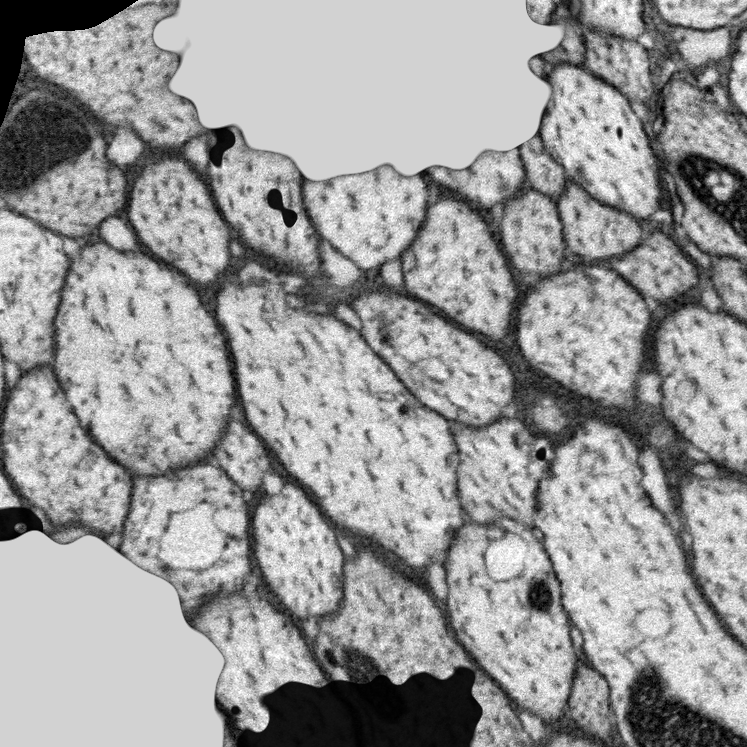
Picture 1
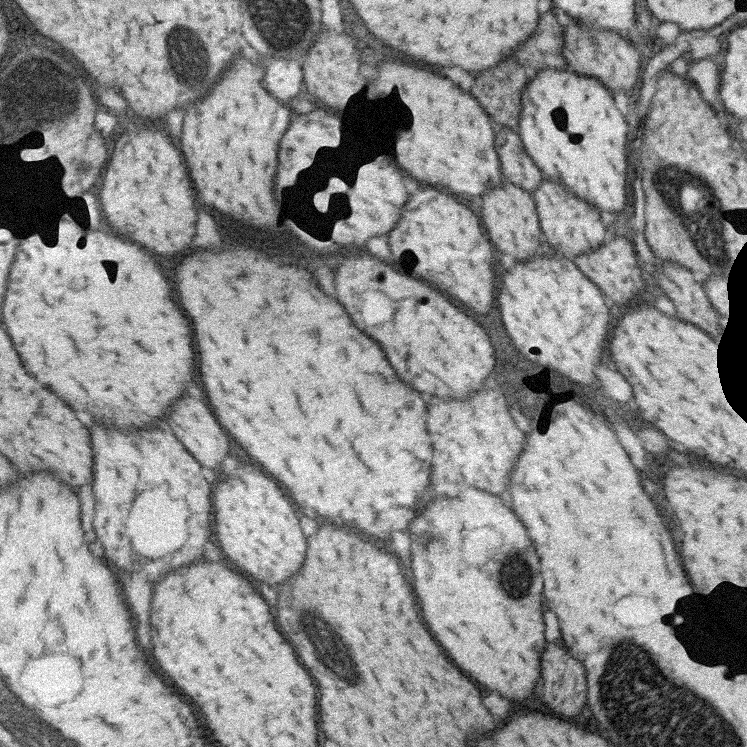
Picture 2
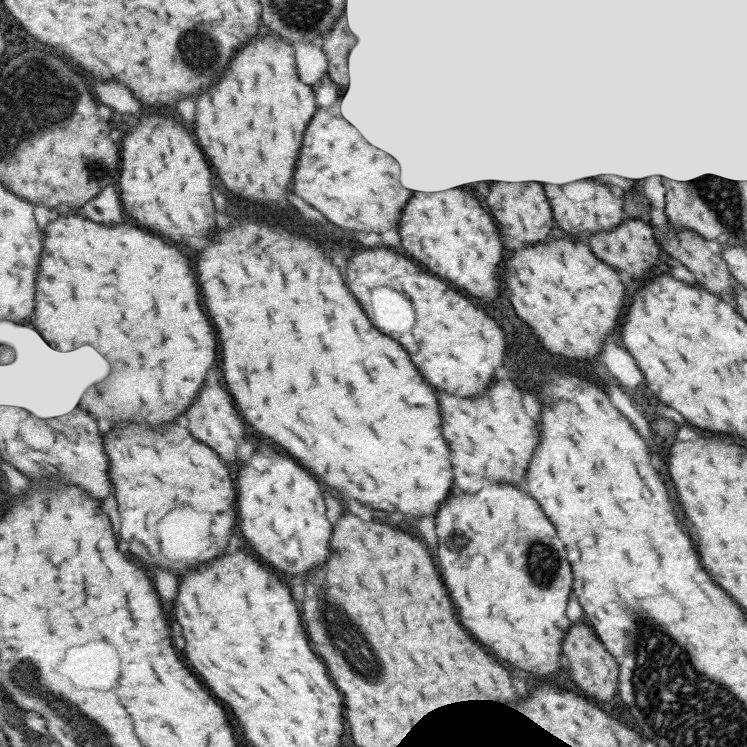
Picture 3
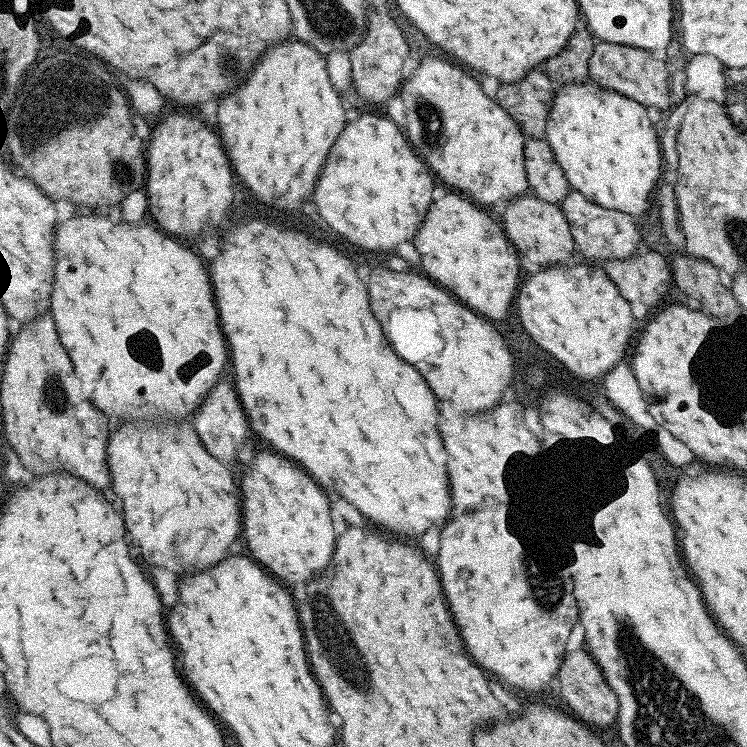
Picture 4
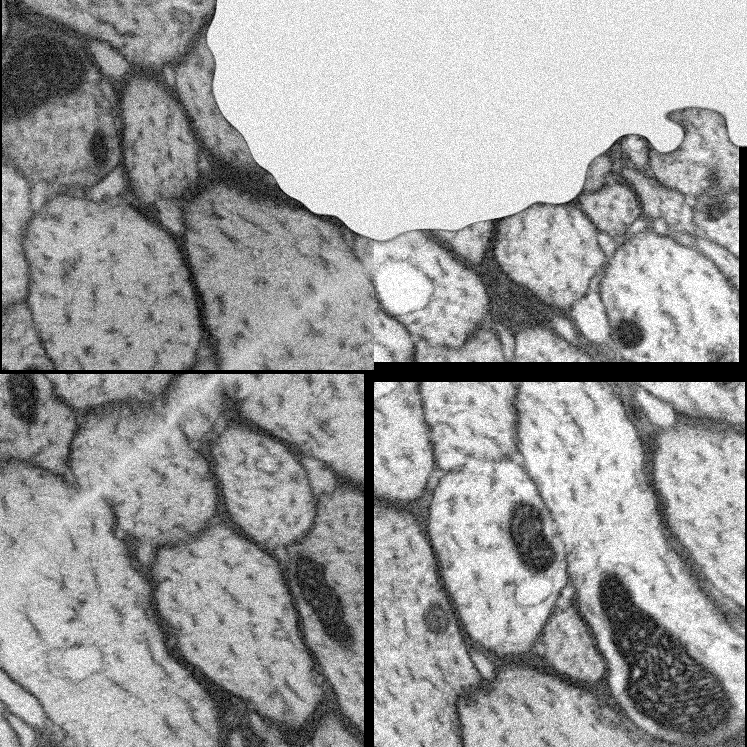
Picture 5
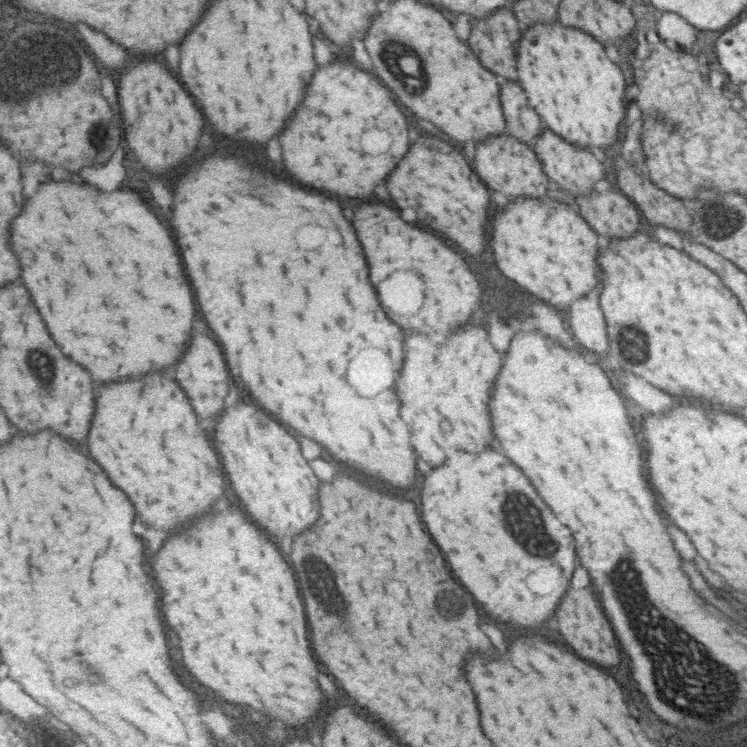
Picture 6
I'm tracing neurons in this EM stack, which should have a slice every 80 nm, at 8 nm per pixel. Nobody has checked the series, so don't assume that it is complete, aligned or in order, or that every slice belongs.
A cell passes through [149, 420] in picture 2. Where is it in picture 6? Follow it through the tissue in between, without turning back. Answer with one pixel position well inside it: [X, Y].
[106, 274]

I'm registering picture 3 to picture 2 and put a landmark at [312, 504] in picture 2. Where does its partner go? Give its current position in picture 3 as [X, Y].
[341, 503]

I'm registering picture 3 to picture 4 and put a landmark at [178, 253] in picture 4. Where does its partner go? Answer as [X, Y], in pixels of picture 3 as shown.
[156, 237]

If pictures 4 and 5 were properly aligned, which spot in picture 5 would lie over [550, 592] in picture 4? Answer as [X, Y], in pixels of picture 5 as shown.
[540, 564]

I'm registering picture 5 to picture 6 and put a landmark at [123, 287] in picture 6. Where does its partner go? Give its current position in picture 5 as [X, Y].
[124, 295]

